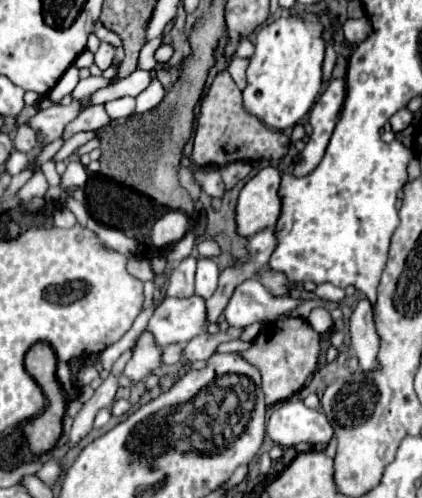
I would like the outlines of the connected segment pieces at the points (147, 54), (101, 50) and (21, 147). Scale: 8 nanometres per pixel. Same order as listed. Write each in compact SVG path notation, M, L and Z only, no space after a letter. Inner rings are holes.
M158 37L158 39L150 41L150 43L146 43L146 45L140 49L140 55L138 55L138 69L144 69L144 71L150 71L150 69L154 69L154 65L156 65L154 51L158 49L160 41L162 41L162 37Z
M100 43L100 47L98 47L98 51L96 51L96 65L100 67L100 69L106 69L106 67L110 67L110 63L114 61L114 55L116 55L116 47L114 45L108 45L108 43Z
M18 125L18 133L16 133L16 139L14 139L14 147L18 151L22 151L22 153L30 153L36 145L38 145L36 133L28 125Z

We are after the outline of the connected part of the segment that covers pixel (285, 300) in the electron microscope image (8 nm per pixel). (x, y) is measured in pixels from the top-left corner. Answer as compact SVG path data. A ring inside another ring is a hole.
M248 279L236 287L228 307L224 309L224 317L230 327L248 327L252 323L272 323L280 317L290 315L302 305L304 299L296 299L290 295L276 297L272 295L258 279Z

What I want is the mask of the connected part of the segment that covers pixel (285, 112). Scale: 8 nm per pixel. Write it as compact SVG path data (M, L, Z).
M312 13L300 17L280 17L274 23L256 31L256 51L250 57L248 85L242 91L246 113L280 131L294 127L306 117L322 89L322 33L324 27Z

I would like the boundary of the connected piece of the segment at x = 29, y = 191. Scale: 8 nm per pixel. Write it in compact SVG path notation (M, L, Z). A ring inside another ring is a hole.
M38 171L38 173L32 175L32 179L30 179L24 187L18 189L16 197L18 197L20 203L28 203L28 201L34 199L34 197L44 197L46 191L48 191L48 181L46 181L46 177Z

